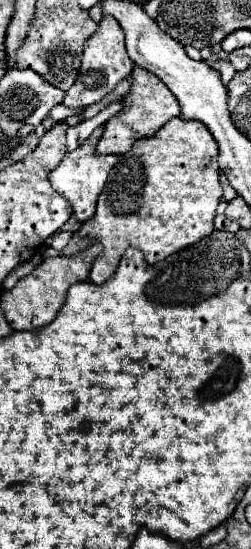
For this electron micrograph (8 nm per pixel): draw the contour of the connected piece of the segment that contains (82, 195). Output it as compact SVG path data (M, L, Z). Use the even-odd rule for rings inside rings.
M98 127L90 135L90 139L86 139L76 151L66 153L64 159L60 161L60 165L50 173L52 187L72 203L74 217L78 221L82 221L82 223L88 221L94 215L96 201L98 201L98 195L104 189L104 183L108 179L108 173L118 163L118 157L116 155L96 155L96 145L98 145L98 141L102 137L102 131L104 131L104 127Z

